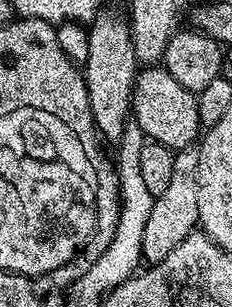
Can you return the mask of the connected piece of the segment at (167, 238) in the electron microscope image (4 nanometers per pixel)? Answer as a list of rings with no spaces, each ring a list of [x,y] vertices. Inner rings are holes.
[[[185,146],[174,155],[172,176],[166,190],[155,198],[152,212],[148,217],[148,224],[144,227],[144,244],[142,256],[147,263],[153,264],[164,260],[180,240],[195,233],[198,221],[198,169],[200,156],[194,146]]]

